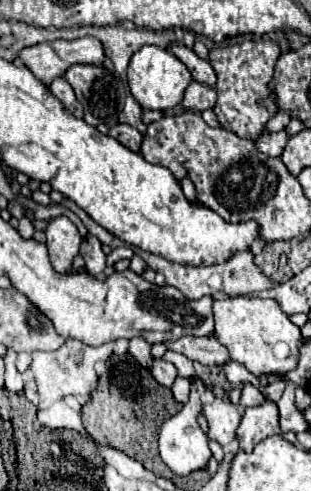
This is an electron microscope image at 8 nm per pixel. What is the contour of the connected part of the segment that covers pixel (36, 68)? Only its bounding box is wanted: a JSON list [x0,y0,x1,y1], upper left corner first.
[16,36,104,84]

